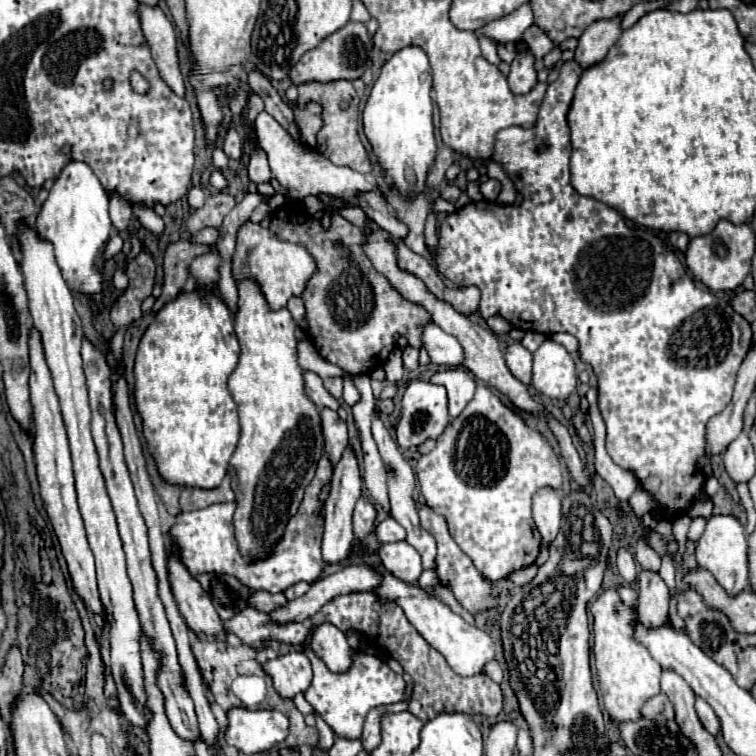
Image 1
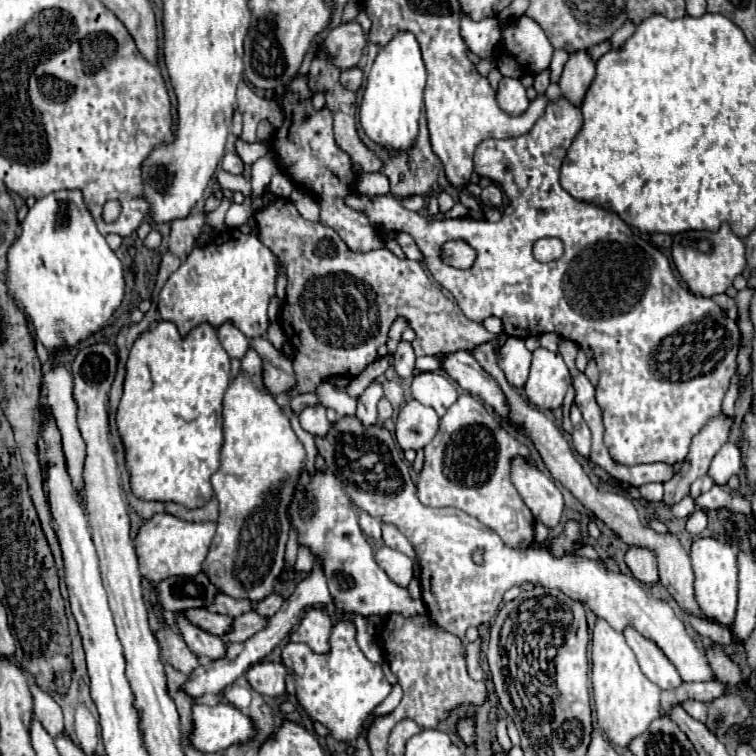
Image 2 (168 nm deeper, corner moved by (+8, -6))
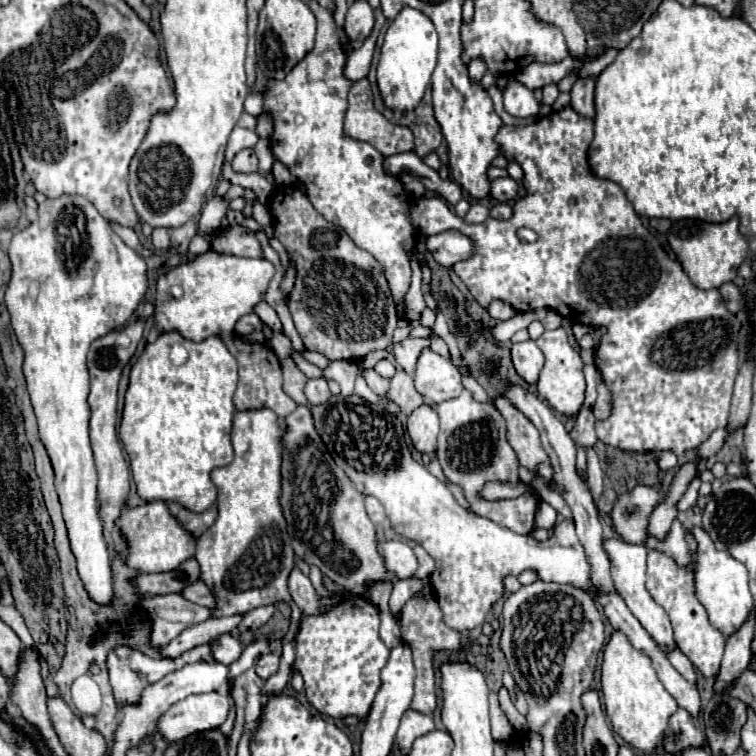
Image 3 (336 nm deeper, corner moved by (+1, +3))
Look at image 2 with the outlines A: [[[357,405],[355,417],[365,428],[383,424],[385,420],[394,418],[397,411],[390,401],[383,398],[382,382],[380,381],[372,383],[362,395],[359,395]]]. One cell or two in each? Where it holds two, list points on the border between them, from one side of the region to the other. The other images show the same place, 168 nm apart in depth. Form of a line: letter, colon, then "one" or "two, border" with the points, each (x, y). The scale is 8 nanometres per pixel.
A: two, border (382, 397), (376, 405), (379, 423)

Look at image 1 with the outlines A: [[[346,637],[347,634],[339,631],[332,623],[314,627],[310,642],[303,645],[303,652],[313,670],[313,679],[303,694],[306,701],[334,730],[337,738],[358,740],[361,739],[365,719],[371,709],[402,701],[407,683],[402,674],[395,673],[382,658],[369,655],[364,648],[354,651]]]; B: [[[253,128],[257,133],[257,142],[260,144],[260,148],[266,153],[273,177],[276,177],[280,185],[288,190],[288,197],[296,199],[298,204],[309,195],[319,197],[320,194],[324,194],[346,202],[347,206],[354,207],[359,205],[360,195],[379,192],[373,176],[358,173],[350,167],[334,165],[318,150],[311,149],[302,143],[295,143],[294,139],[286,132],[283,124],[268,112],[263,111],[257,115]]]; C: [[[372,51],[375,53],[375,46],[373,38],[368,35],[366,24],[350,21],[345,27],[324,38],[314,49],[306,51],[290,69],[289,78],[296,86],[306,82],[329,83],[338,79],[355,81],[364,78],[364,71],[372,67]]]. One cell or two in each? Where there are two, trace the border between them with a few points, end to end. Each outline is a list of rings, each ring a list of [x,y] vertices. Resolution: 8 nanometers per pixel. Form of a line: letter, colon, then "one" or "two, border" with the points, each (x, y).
A: two, border (309, 643), (314, 653), (333, 672), (341, 672), (349, 667), (350, 654), (353, 650)
B: one
C: one

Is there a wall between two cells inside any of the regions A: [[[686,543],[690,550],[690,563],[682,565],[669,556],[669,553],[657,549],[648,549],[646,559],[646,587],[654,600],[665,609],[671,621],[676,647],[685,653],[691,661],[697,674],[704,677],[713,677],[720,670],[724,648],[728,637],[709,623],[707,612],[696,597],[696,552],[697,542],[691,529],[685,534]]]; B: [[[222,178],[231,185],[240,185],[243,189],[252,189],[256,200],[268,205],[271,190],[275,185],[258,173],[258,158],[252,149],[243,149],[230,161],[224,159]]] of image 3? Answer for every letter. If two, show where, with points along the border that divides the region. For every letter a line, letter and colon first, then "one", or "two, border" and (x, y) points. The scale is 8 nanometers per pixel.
A: one
B: two, border (230, 161), (230, 167), (235, 172), (257, 172)

